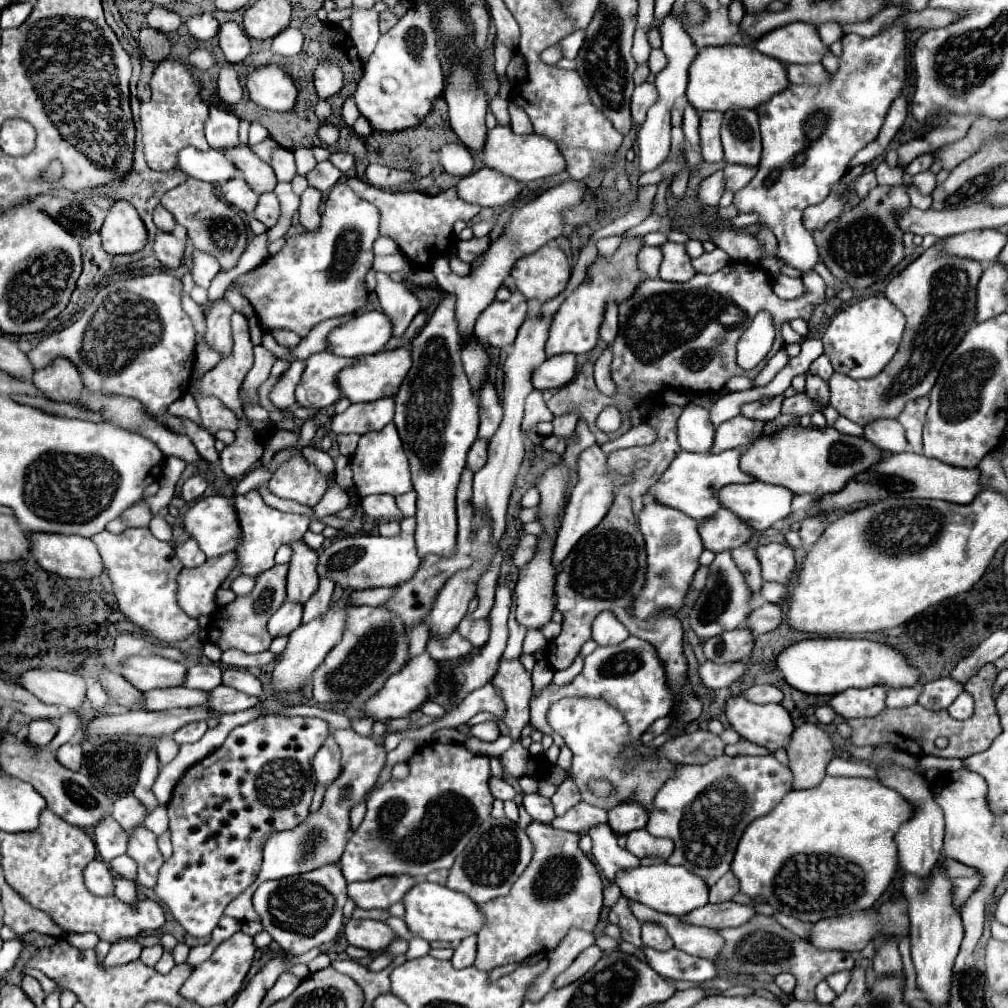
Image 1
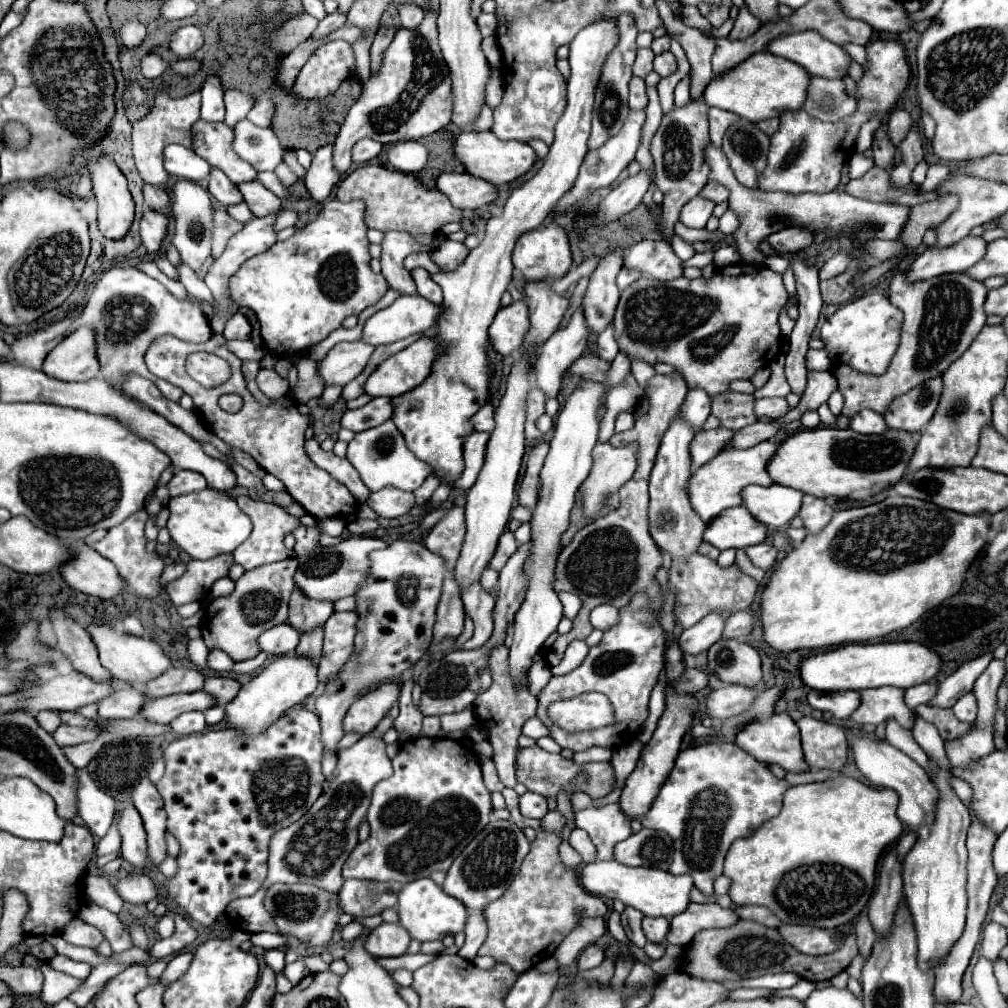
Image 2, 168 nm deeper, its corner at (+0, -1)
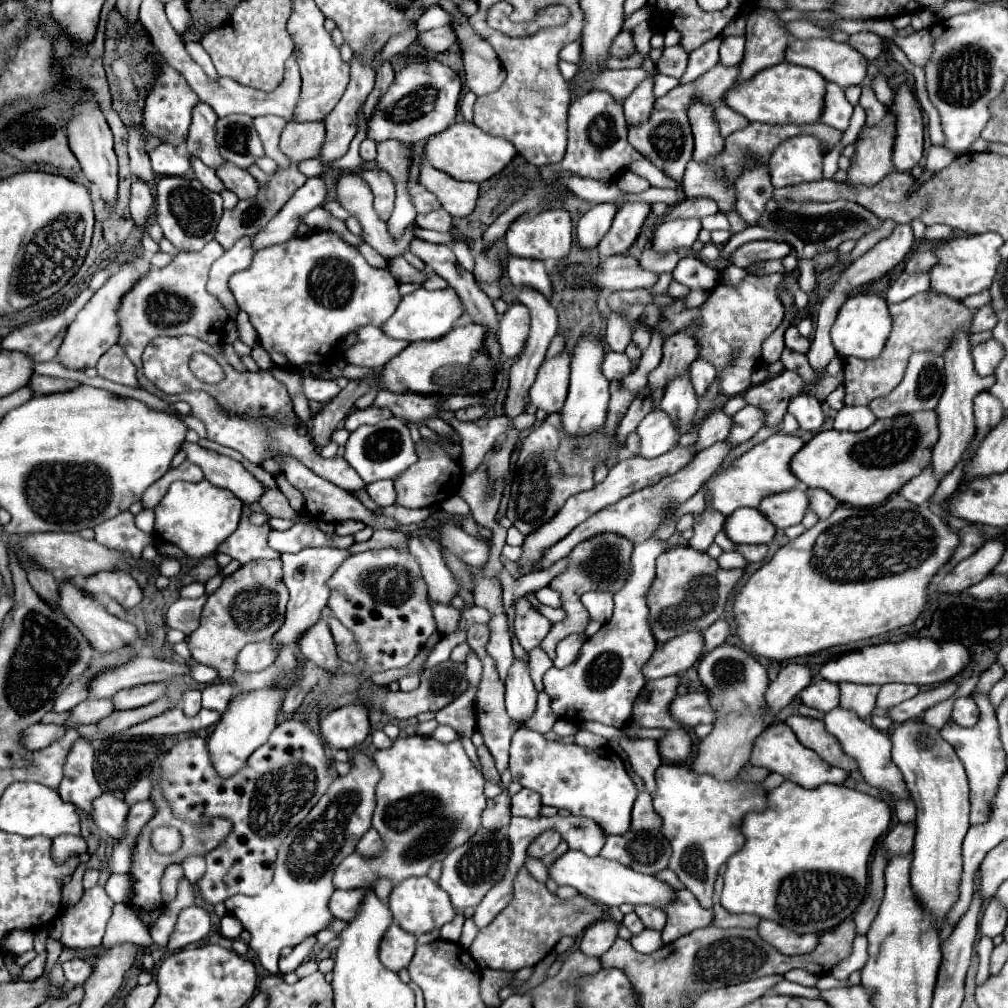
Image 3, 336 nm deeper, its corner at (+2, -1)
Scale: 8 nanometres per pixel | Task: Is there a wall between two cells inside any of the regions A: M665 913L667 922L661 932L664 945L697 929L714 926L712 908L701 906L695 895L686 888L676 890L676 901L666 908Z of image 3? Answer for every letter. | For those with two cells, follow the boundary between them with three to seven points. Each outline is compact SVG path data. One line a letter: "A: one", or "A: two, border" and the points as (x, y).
A: one

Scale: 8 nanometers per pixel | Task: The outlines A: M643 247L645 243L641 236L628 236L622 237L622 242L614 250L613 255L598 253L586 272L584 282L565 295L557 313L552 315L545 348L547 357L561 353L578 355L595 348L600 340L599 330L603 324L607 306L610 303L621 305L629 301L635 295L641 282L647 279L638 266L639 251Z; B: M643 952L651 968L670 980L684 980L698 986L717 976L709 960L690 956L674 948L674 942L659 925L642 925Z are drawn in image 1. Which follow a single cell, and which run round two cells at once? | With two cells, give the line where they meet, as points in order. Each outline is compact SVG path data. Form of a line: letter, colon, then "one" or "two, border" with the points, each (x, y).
A: one
B: two, border (643, 947), (649, 947), (658, 951), (665, 951), (673, 947)

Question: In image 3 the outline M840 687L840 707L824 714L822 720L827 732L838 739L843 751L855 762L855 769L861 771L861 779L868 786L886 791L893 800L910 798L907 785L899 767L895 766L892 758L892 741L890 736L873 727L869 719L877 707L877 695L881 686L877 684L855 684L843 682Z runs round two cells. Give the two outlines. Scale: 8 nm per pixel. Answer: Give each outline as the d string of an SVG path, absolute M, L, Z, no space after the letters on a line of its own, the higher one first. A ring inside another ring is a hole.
M843 682L840 687L840 706L854 712L860 719L869 720L877 707L877 695L881 686L877 684L855 684Z
M841 706L824 714L822 720L827 732L838 739L843 751L855 762L855 769L861 771L861 779L868 786L877 790L886 791L893 800L906 800L910 798L907 785L899 767L895 766L892 758L892 741L890 736L873 727L869 720L860 719L858 715Z

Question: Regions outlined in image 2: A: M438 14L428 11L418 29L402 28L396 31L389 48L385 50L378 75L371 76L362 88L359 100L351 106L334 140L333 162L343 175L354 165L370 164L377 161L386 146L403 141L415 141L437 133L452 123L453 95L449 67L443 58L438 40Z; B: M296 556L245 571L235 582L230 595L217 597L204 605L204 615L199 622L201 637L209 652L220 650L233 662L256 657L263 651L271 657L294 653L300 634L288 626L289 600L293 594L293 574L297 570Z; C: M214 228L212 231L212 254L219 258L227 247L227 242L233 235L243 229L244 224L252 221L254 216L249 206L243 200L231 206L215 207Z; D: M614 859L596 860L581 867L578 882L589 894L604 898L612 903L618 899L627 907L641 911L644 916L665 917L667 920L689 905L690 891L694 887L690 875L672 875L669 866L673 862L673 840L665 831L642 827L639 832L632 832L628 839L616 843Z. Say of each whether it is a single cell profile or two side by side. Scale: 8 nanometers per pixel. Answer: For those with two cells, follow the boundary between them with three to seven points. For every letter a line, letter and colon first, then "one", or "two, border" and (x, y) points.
A: two, border (385, 146), (372, 138), (362, 138), (351, 150), (353, 165)
B: two, border (285, 622), (272, 626), (257, 637), (256, 644), (260, 651)
C: two, border (223, 208), (231, 217), (244, 223)
D: two, border (614, 857), (619, 862), (631, 866), (653, 866), (667, 870)

